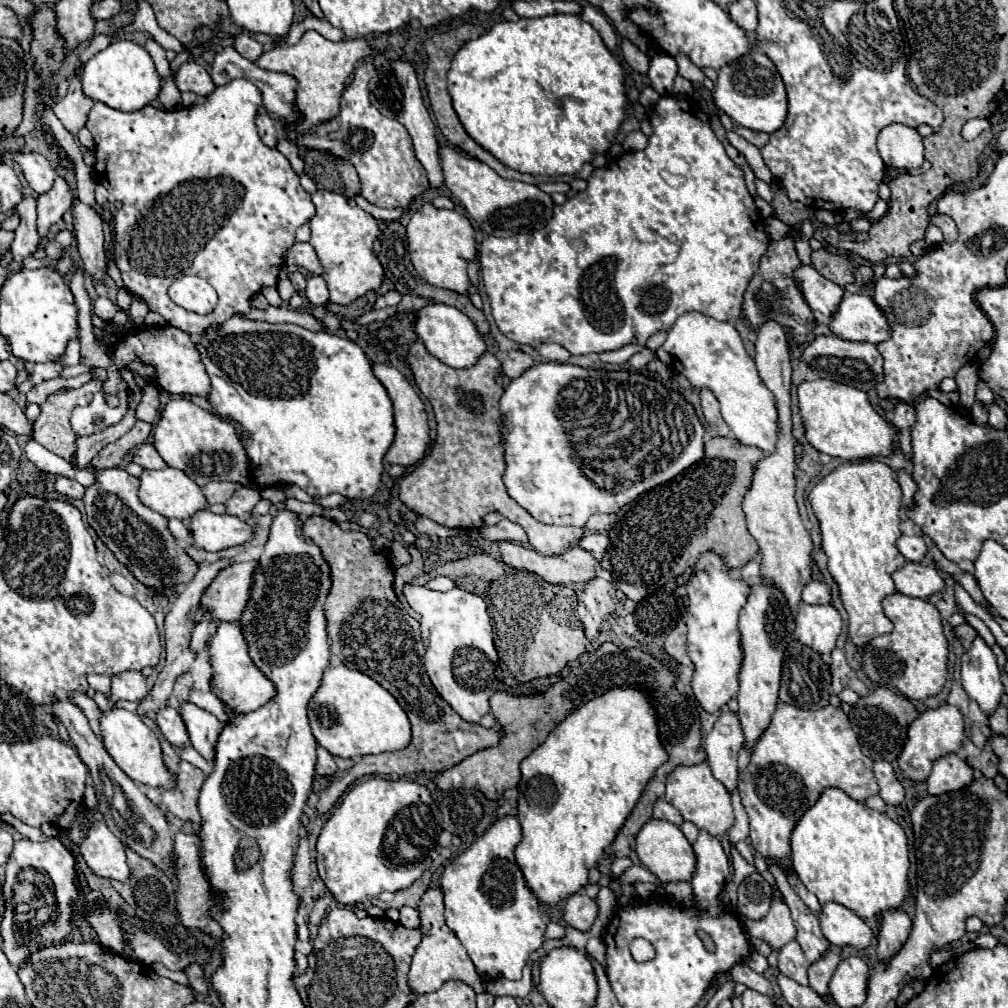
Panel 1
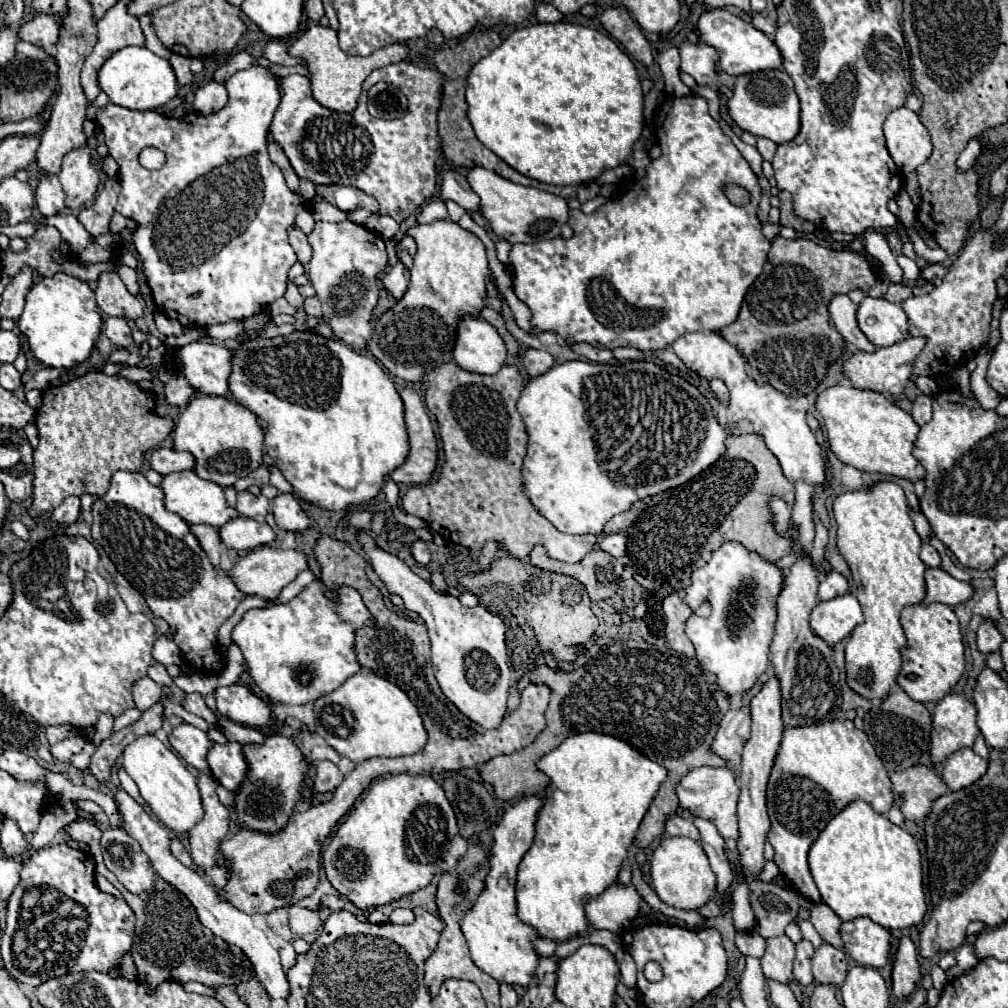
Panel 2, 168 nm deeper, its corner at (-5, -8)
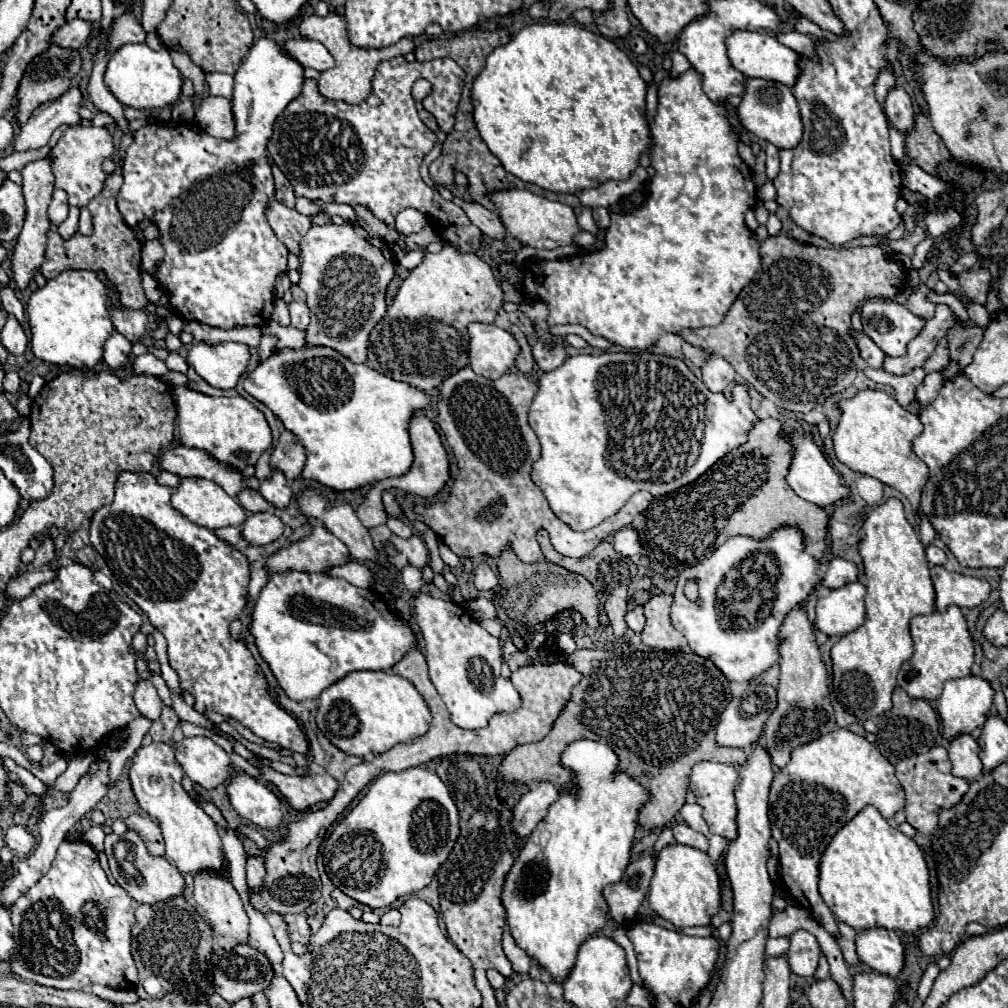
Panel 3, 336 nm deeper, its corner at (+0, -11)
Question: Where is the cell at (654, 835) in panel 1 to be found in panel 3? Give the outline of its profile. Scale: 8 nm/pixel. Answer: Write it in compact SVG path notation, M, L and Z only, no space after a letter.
M684 844L666 846L658 854L654 878L650 882L648 892L650 908L674 924L674 928L686 926L710 926L712 916L722 908L720 904L720 878L716 866L710 862L708 854Z

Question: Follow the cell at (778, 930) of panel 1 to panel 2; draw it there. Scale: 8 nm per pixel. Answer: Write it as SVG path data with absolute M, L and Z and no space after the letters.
M787 935L767 939L767 951L761 959L765 977L779 981L779 983L791 981L793 979L793 973L791 973L793 957L795 957L795 943Z

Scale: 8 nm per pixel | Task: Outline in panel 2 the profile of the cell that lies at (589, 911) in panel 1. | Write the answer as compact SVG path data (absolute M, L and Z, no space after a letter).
M611 885L585 905L585 915L593 929L607 929L615 935L621 935L625 927L631 927L631 919L637 915L639 905L641 897L633 889L633 885Z

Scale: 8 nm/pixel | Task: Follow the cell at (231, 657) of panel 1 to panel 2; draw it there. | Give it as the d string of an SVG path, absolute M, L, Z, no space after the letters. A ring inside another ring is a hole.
M313 581L301 595L297 595L287 605L273 605L269 609L247 611L243 621L235 625L231 641L241 649L243 659L247 663L247 673L251 677L251 683L261 695L265 695L269 701L283 703L283 705L303 705L303 703L315 701L317 697L325 693L335 691L347 677L351 677L353 673L361 669L353 653L355 629L361 625L371 625L371 623L373 623L371 615L367 607L363 605L361 595L353 587L341 587L339 601L333 603L323 595L321 581ZM299 665L305 665L309 671L315 671L315 679L307 687L301 687L295 679Z

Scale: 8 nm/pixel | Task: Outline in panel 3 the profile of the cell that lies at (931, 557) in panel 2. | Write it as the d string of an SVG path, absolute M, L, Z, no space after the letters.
M930 546L930 548L926 548L926 558L928 558L928 562L930 564L946 564L946 554L944 554L944 550L940 550L938 546Z

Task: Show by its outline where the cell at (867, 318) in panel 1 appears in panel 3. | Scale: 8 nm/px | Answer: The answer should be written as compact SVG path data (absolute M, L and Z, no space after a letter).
M870 298L862 304L864 332L888 356L904 356L906 346L920 334L926 320L896 300Z

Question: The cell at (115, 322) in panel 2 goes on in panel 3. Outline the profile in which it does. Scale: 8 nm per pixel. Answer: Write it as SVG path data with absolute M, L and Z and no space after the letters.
M114 332L104 344L104 362L112 370L126 370L130 366L132 344L118 332Z

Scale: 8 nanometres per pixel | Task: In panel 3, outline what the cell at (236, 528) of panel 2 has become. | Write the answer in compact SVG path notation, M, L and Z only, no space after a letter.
M250 514L242 526L244 538L252 546L264 546L280 538L284 532L284 524L276 514Z

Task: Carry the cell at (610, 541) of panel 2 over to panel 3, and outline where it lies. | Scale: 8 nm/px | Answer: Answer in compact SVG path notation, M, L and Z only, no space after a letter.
M626 526L626 528L618 530L610 540L612 540L616 552L620 552L622 556L636 558L636 556L644 554L644 546L640 544L640 538L638 538L638 534L632 526Z

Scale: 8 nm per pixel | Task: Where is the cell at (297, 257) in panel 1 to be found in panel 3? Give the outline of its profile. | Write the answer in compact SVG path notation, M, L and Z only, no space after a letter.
M268 200L268 210L266 210L266 220L270 224L270 228L274 230L274 234L278 236L278 240L296 256L300 254L300 240L302 236L308 232L308 228L312 226L308 216L298 214L292 208L286 208L284 204L280 204L278 200Z

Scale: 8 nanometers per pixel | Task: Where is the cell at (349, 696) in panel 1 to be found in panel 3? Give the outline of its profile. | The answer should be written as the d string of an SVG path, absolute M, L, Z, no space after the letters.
M350 672L340 682L334 682L320 694L316 724L326 734L326 738L338 746L342 752L352 756L366 756L368 752L386 752L400 742L410 742L422 736L432 722L428 704L416 690L412 682L394 674L394 672Z

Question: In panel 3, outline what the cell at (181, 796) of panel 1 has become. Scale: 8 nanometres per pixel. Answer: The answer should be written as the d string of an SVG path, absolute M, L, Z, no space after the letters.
M200 872L194 876L194 900L198 914L204 918L206 924L212 928L212 936L224 950L232 950L238 944L248 942L248 916L240 902L238 892L234 890L232 882L224 876L214 876L212 872Z

